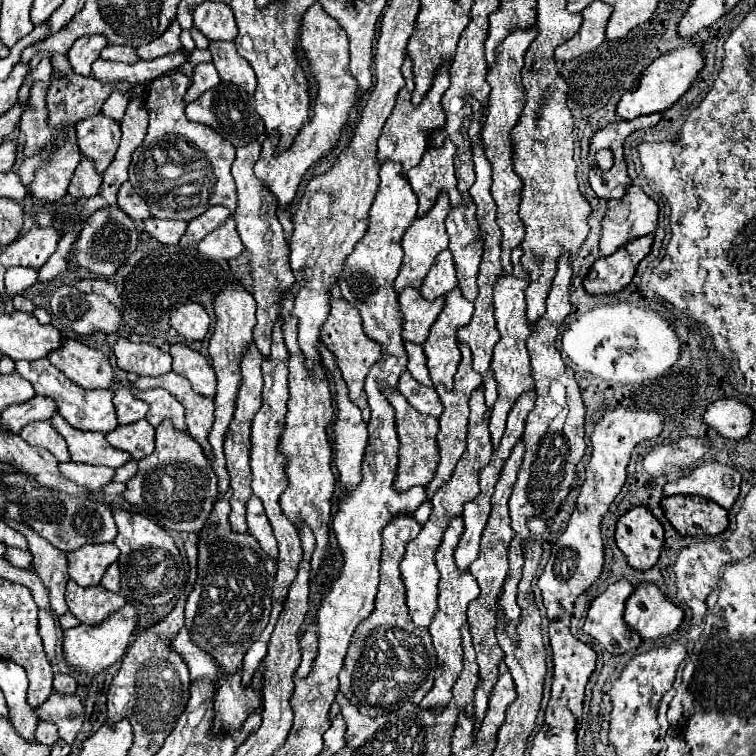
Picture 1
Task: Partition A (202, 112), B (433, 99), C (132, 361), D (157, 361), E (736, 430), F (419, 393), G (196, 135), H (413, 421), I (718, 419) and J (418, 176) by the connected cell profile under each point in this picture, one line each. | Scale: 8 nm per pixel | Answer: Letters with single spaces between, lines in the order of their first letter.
A
B
C D
E I
F
G
H
J

